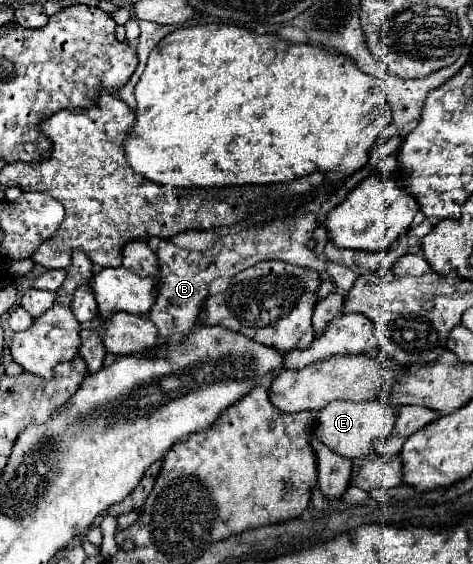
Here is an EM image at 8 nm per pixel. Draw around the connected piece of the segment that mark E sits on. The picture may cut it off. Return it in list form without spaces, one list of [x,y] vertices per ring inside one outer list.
[[[379,399],[363,401],[363,403],[351,403],[351,401],[333,401],[323,411],[317,413],[315,421],[315,437],[323,441],[331,451],[343,455],[343,457],[365,457],[371,451],[371,441],[391,433],[395,427],[395,409],[391,405],[383,405]]]

